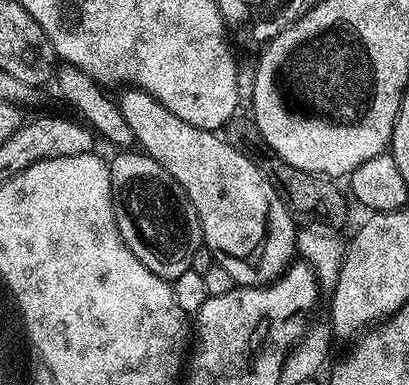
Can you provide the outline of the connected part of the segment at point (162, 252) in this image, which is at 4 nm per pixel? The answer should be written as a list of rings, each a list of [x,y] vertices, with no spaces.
[[[120,152],[116,159],[111,159],[108,171],[110,172],[110,184],[112,185],[112,207],[118,224],[118,232],[158,277],[171,280],[182,276],[182,272],[191,270],[191,260],[194,252],[203,243],[204,233],[198,220],[198,212],[190,200],[190,196],[158,164],[143,152]]]

